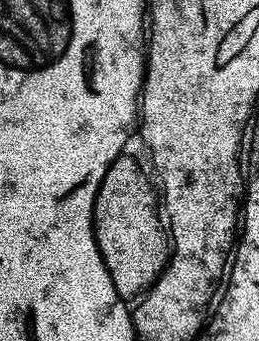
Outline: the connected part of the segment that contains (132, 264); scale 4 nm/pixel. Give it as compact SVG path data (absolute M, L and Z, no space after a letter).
M122 156L107 168L93 205L93 228L97 247L123 300L136 299L156 282L171 253L167 230L159 213L159 198L149 187L141 166L133 158Z

